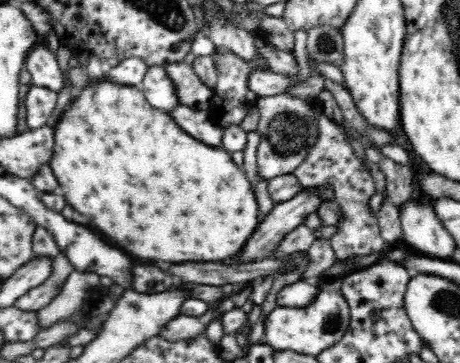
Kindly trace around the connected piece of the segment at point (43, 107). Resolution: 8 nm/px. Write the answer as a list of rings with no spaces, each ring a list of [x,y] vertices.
[[[45,87],[29,88],[24,99],[26,124],[28,129],[39,129],[50,122],[51,114],[57,106],[58,93]]]

